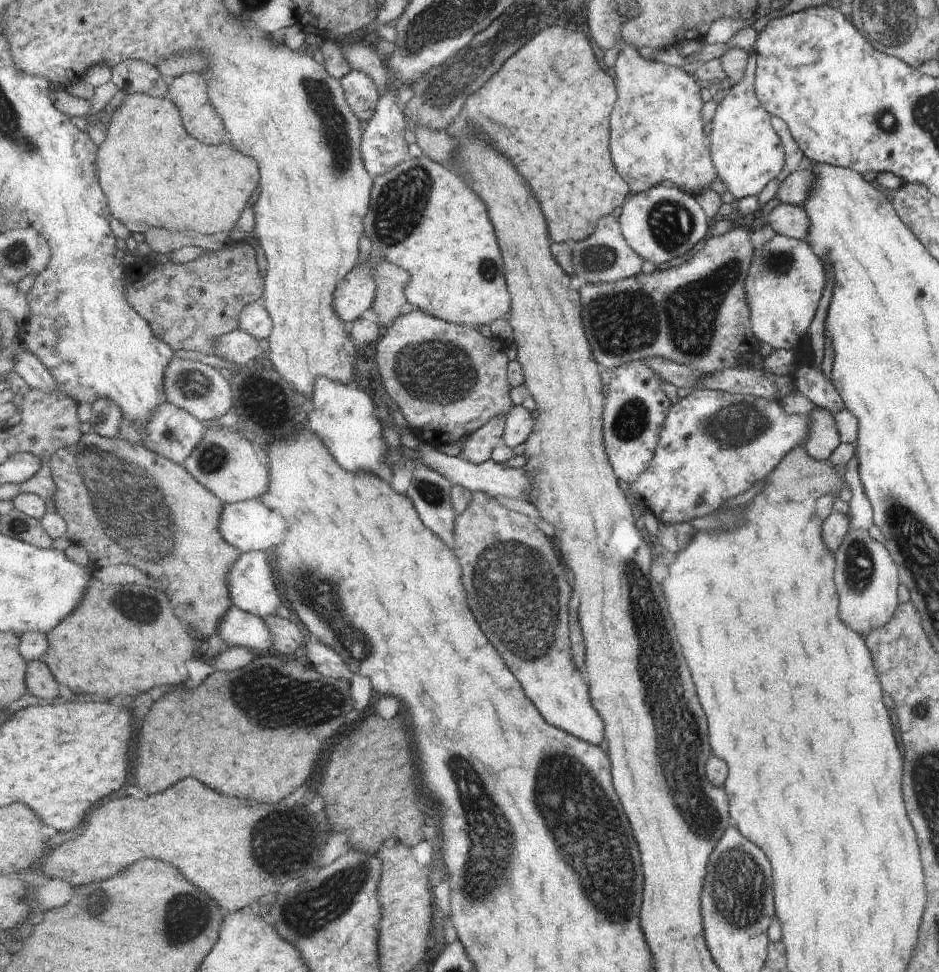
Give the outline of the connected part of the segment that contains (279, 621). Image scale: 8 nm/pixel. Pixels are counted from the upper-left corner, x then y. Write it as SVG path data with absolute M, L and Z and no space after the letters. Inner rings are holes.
M281 616L267 618L265 622L272 630L276 652L292 656L297 650L306 646L307 640L295 622Z

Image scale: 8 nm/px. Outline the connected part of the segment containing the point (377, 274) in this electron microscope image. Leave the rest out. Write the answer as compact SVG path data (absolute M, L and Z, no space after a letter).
M386 259L374 265L372 274L377 284L376 302L372 310L377 314L380 325L391 326L402 316L401 308L408 303L406 289L411 283L411 276L407 270Z

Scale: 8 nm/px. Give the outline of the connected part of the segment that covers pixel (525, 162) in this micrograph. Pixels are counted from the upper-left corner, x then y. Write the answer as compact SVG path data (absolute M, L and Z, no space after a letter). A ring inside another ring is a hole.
M552 25L540 34L537 34L532 40L529 40L517 54L509 58L503 67L493 76L484 86L475 92L466 101L466 110L463 110L463 117L467 119L466 124L471 125L477 132L481 133L485 139L495 148L503 150L506 156L511 158L510 162L515 164L521 174L529 180L529 184L537 194L536 198L541 202L542 210L544 211L545 219L548 220L548 230L551 241L555 243L568 243L569 241L586 240L589 236L596 233L597 226L601 220L623 207L624 203L629 200L633 194L631 186L621 177L620 172L617 172L615 164L613 164L613 156L611 156L611 148L609 148L609 116L613 113L613 106L616 107L618 100L618 91L616 88L616 80L611 78L601 64L595 58L595 52L587 40L587 36L582 26Z

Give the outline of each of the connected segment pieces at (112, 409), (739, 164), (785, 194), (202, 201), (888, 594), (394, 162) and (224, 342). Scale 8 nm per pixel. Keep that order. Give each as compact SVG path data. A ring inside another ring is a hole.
M97 399L92 405L91 431L101 437L115 439L120 436L120 427L124 418L121 408L110 399Z
M749 52L741 81L726 90L727 94L717 104L711 118L709 141L712 164L716 168L717 177L723 180L727 191L736 200L757 196L784 166L783 148L771 128L770 115L764 110L753 90L755 68L755 54Z
M803 160L794 172L779 183L775 197L780 203L803 205L814 188L814 166Z
M144 93L127 94L115 110L106 139L99 147L98 166L100 186L108 199L109 211L135 236L151 226L195 230L201 234L229 233L237 226L261 180L255 158L245 156L231 144L209 146L193 138L185 129L180 108L175 103Z
M861 529L848 531L834 556L833 582L839 594L839 618L845 626L865 636L867 630L883 626L897 606L897 566L882 542L873 540Z
M389 87L386 93L380 96L376 114L371 118L364 130L361 144L362 158L364 159L366 170L373 178L385 175L402 163L413 159L410 154L410 145L405 140L405 130L407 129L405 114L397 103L396 94Z
M238 329L218 339L216 354L227 362L243 366L259 359L260 346L259 340L248 331Z

